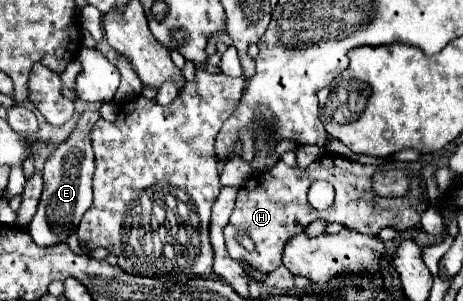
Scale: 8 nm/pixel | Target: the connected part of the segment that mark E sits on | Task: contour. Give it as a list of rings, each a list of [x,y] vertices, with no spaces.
[[[99,112],[81,114],[71,136],[65,142],[61,142],[45,162],[45,170],[43,170],[45,188],[41,194],[37,214],[35,214],[33,222],[29,224],[29,234],[33,236],[37,246],[47,248],[51,244],[65,242],[77,230],[83,214],[91,208],[91,202],[93,202],[91,180],[93,180],[95,164],[93,164],[89,132],[97,120],[99,120]]]

